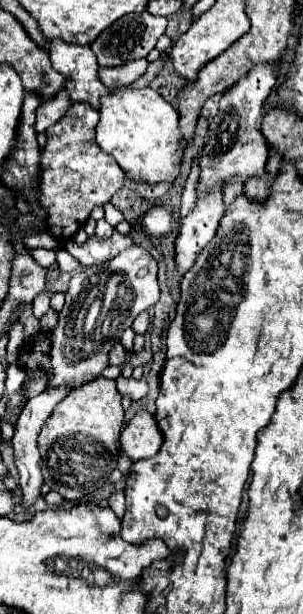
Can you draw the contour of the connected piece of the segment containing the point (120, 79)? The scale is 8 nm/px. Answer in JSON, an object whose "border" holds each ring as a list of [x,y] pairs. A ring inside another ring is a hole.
{"border":[[[137,60],[137,62],[129,62],[125,66],[119,68],[101,68],[99,70],[99,80],[107,86],[107,88],[121,88],[121,86],[129,86],[131,82],[135,82],[139,76],[143,76],[147,68],[147,60]]]}

